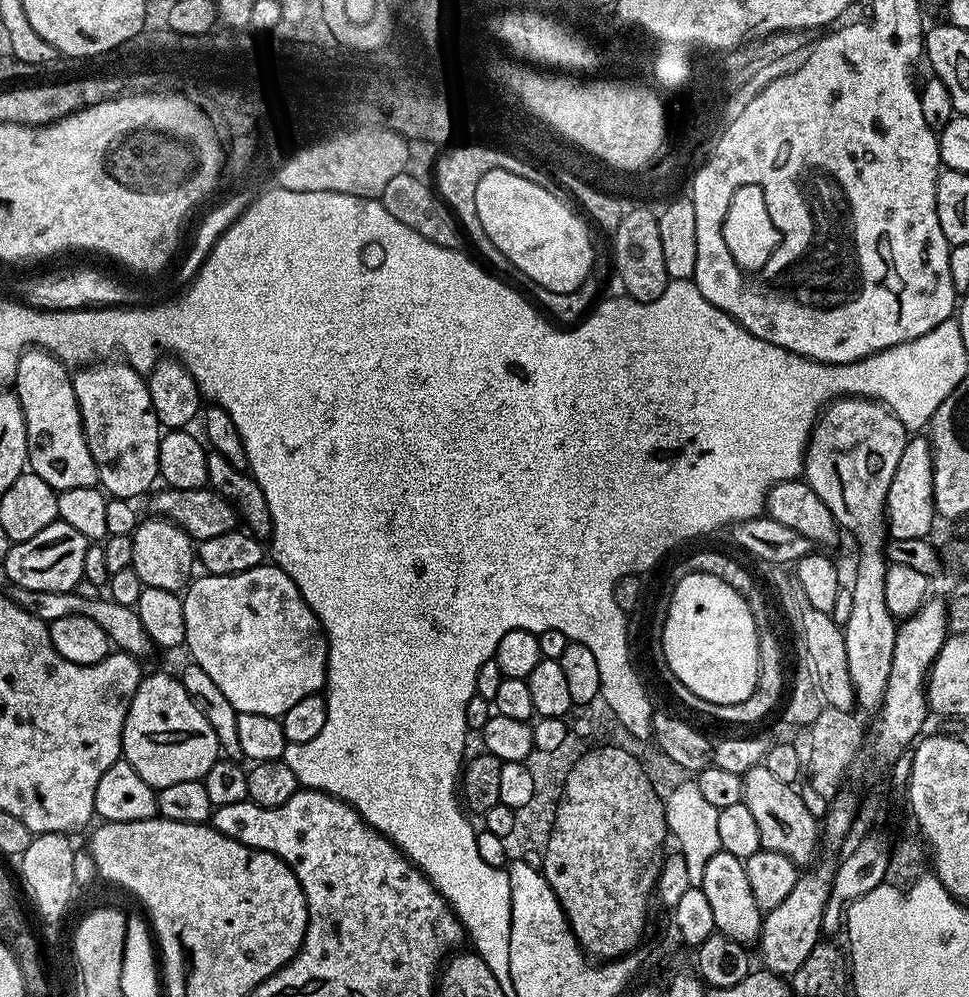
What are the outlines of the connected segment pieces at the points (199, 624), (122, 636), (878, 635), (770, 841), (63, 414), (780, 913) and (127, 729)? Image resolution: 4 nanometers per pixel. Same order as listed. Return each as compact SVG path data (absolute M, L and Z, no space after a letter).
M265 562L254 566L250 570L242 570L242 574L226 574L225 576L210 576L207 574L197 575L189 583L188 587L182 593L184 602L184 613L186 614L186 638L184 644L188 652L192 655L191 659L206 674L210 674L211 680L230 698L230 706L234 706L237 713L245 712L246 714L266 714L267 716L282 717L290 706L297 702L302 702L302 698L315 696L325 687L328 679L328 637L324 629L320 627L320 619L316 617L316 611L304 600L300 593L300 588L281 568L277 568L275 563Z
M8 584L6 595L26 614L34 614L34 618L43 620L45 624L52 624L58 618L70 618L71 616L85 616L90 622L98 622L102 630L108 636L109 645L113 649L125 652L137 658L145 658L154 652L154 645L150 634L146 634L146 626L142 626L142 618L138 618L135 607L123 605L109 598L103 600L87 600L80 590L70 592L55 592L54 590L26 590L17 584Z
M846 396L833 400L831 404L821 411L819 420L812 427L812 435L808 438L808 449L804 452L803 479L812 487L814 494L818 494L818 498L822 498L822 502L826 502L826 506L830 506L830 514L834 514L836 523L840 525L841 529L848 531L849 528L852 531L852 536L856 539L857 546L860 547L860 561L856 564L856 581L851 581L850 584L853 592L851 615L842 627L844 630L844 641L846 642L846 660L850 662L850 680L856 691L856 704L872 713L875 713L884 702L884 695L890 682L890 666L894 662L894 642L896 641L898 620L897 617L890 614L890 606L886 606L886 574L890 567L888 560L885 559L886 509L888 506L888 491L890 490L890 482L894 478L894 470L898 470L898 462L902 458L902 450L909 442L910 433L908 429L904 428L900 419L887 406L880 403L879 400L866 400L859 396Z
M764 763L755 764L749 772L745 772L743 804L754 817L758 825L761 849L765 852L786 854L786 858L793 860L797 866L808 866L816 856L816 843L822 840L822 832L818 827L818 816L808 809L808 804L795 791L793 785L782 782L782 778L770 770L766 770Z
M25 347L16 363L14 391L26 418L27 467L57 493L79 490L82 486L95 488L100 482L94 454L90 454L86 442L78 398L74 398L72 378L69 365L45 348Z
M820 868L817 872L797 875L794 890L786 897L782 906L769 908L763 913L758 946L760 960L767 971L781 978L790 978L810 958L810 950L822 940L823 911L826 910L827 898L831 894L833 869Z
M152 672L141 679L130 702L124 723L122 756L152 789L159 790L178 782L203 780L222 753L214 726L206 722L202 710L186 694L179 679L164 672Z

